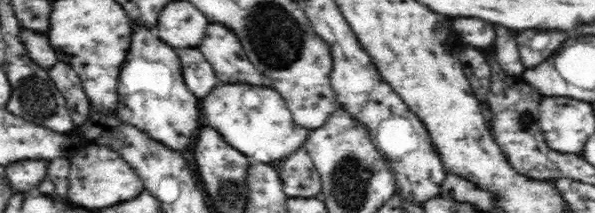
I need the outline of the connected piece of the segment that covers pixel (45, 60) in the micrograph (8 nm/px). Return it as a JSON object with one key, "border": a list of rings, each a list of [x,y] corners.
{"border":[[[20,25],[18,33],[26,53],[43,69],[52,67],[58,61],[47,32]]]}

